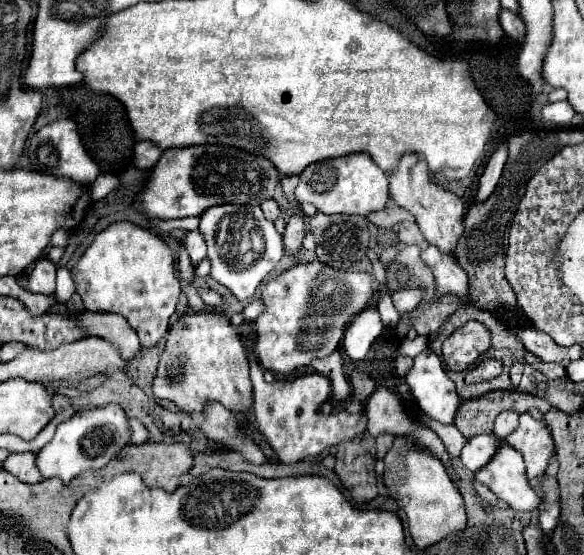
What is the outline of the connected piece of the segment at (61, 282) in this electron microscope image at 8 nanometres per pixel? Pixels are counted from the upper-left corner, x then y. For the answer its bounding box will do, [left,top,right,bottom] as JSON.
[56,268,74,304]

